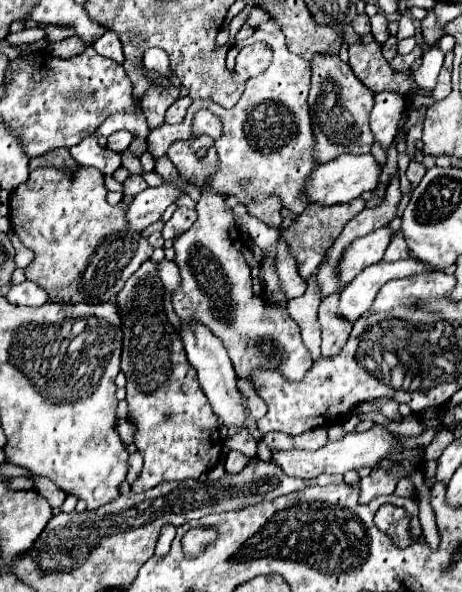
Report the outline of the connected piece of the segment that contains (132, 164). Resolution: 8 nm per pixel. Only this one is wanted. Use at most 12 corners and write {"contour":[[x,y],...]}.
{"contour":[[127,149],[121,165],[129,173],[141,173],[139,159]]}

